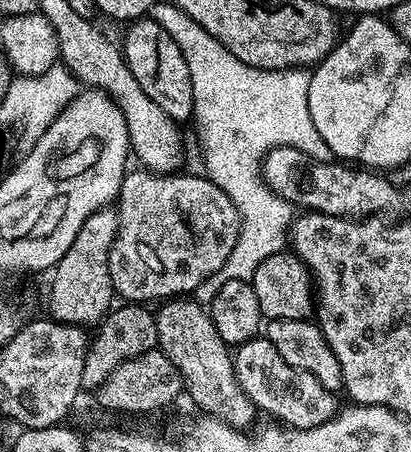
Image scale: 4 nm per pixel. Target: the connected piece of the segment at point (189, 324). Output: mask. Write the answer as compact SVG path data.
M174 297L156 308L157 347L179 369L184 394L198 407L201 415L221 419L227 425L249 429L259 415L257 407L243 393L233 373L230 348L220 339L210 312L189 297Z

